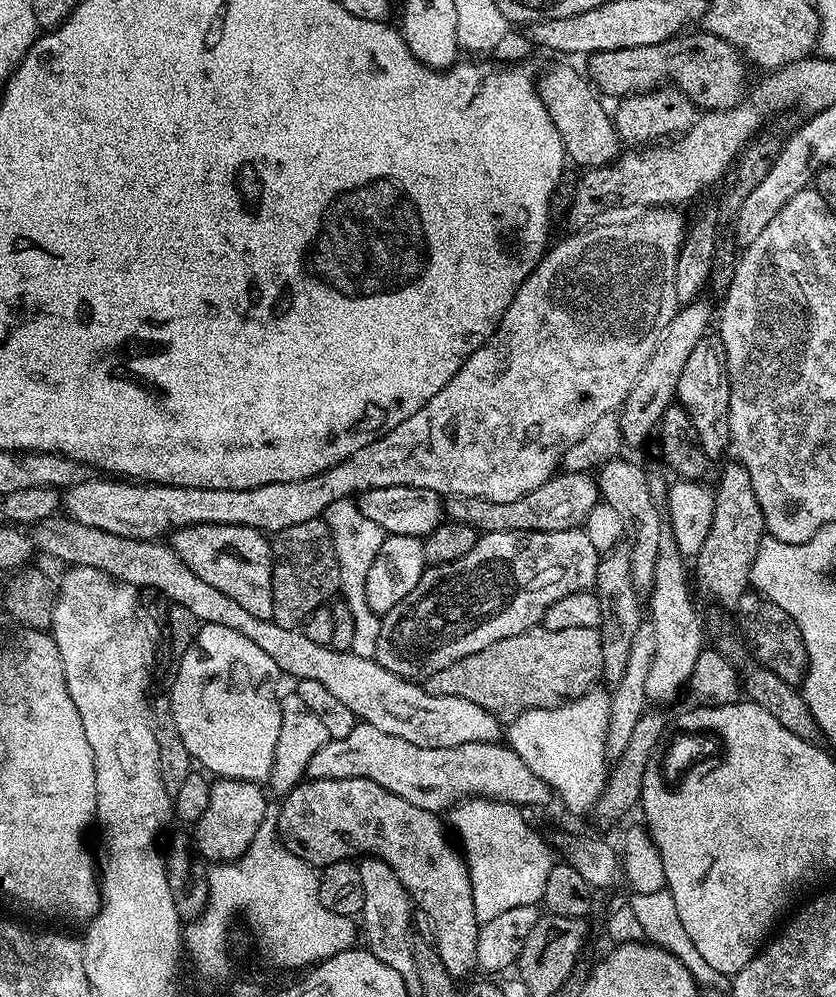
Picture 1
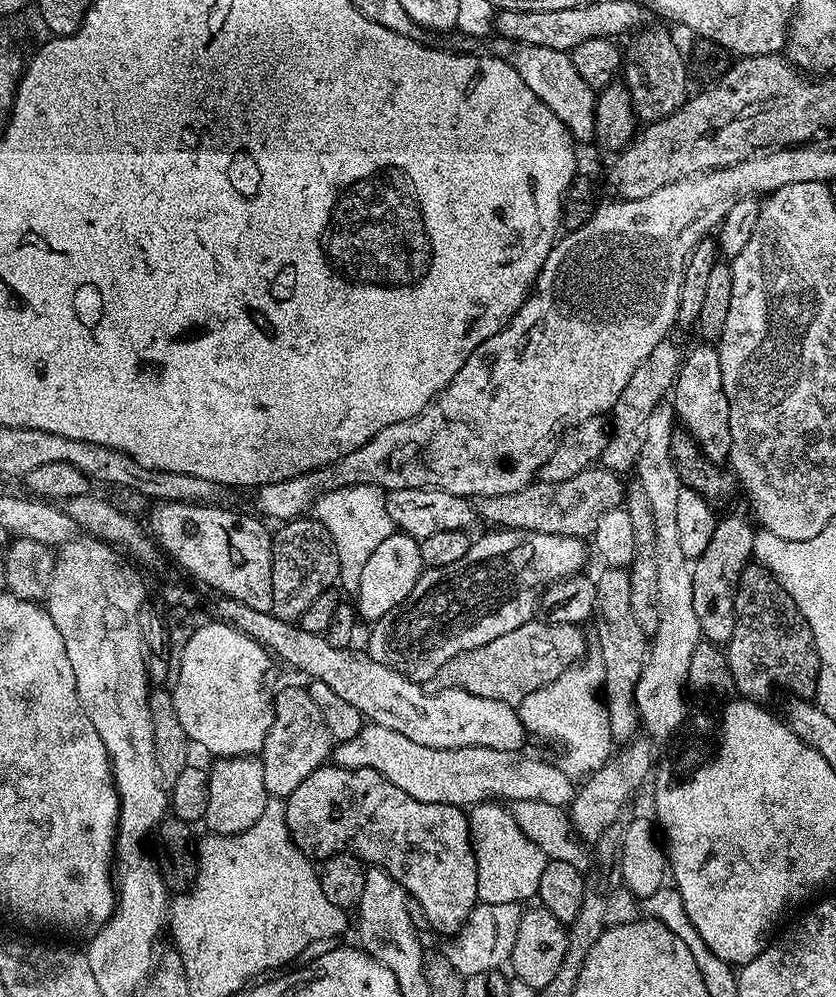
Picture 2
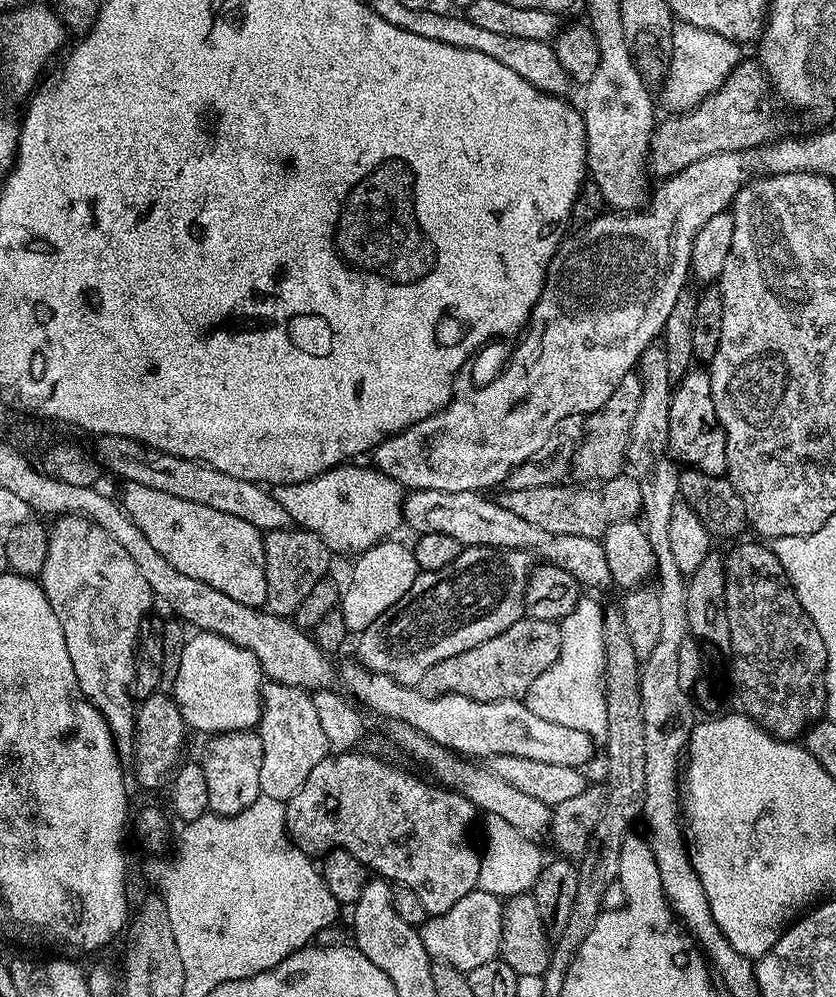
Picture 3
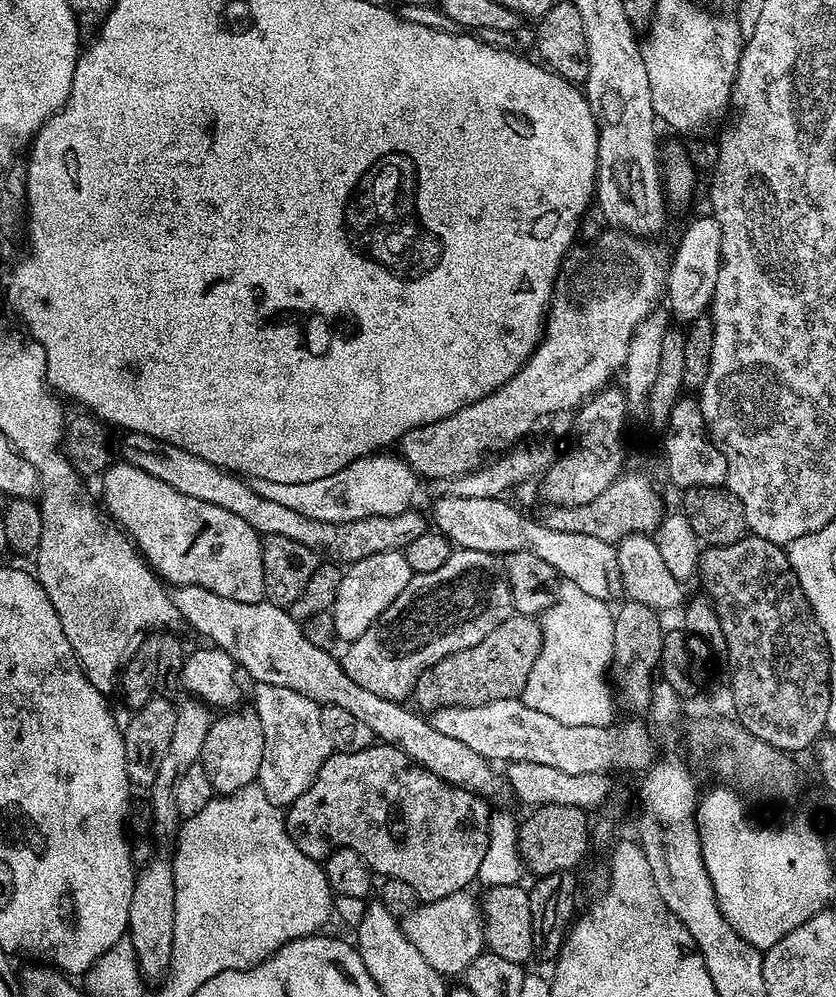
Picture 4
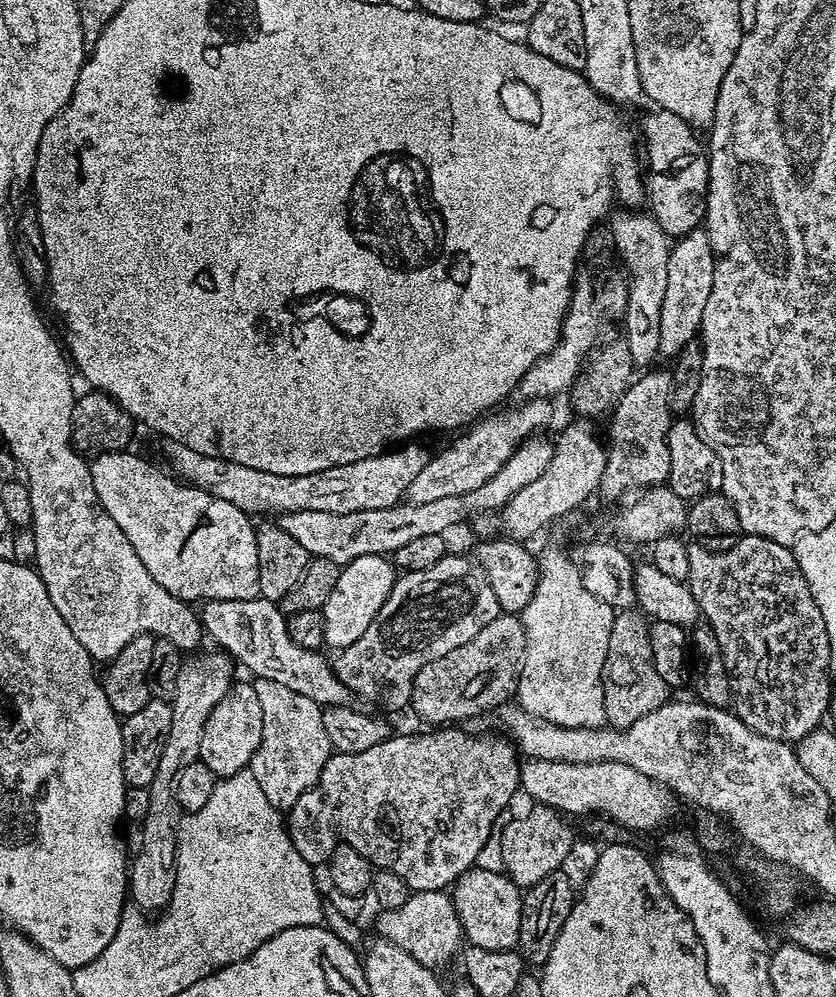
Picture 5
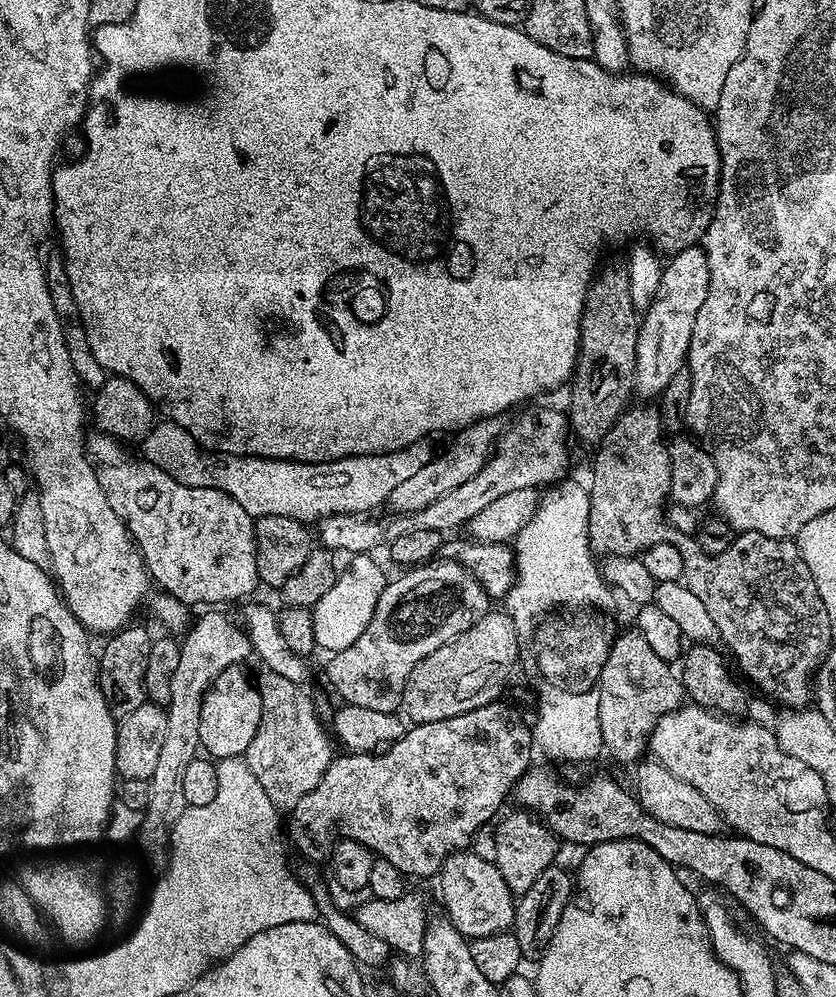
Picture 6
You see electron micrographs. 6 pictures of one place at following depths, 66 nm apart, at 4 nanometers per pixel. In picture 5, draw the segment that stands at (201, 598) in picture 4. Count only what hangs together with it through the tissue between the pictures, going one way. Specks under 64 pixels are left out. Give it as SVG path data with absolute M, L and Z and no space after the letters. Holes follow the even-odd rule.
M264 597L254 599L222 599L205 601L200 610L201 623L205 633L216 640L220 647L240 665L248 668L257 679L279 682L310 698L320 707L353 707L356 697L353 692L338 678L335 667L330 660L326 660L319 651L298 646L289 634L287 616L281 611L279 605Z

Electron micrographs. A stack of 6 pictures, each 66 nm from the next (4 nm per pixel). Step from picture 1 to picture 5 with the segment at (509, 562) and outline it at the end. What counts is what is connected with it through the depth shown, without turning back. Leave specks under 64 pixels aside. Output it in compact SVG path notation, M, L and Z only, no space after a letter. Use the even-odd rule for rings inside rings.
M449 554L442 558L442 562L434 562L430 570L403 573L397 579L390 592L390 598L382 602L382 610L370 622L366 634L358 638L350 646L339 649L334 667L338 678L353 692L356 698L365 696L373 700L380 708L405 708L412 703L412 687L414 678L422 666L434 662L434 658L442 658L442 654L450 654L450 650L458 650L478 630L483 630L494 622L494 618L502 615L499 601L494 594L494 586L490 578L477 564L475 559Z

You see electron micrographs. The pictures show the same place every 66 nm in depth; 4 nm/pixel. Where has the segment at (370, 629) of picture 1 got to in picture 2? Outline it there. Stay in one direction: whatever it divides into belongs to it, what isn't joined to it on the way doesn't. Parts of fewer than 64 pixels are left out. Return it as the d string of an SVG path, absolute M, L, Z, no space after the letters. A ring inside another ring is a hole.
M355 484L323 492L314 501L314 519L330 534L340 567L339 587L354 594L362 582L362 569L374 549L394 531L392 519L384 510L385 493L372 484Z

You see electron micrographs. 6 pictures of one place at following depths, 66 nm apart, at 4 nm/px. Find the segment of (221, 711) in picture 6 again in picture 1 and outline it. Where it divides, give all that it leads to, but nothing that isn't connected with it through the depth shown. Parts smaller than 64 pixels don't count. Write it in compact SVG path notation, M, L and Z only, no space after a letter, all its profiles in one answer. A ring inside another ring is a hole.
M220 778L212 784L206 814L194 825L194 847L205 861L236 860L254 842L254 834L258 834L258 826L262 826L262 818L266 818L270 806L270 800L260 788L263 787L259 783L250 780Z

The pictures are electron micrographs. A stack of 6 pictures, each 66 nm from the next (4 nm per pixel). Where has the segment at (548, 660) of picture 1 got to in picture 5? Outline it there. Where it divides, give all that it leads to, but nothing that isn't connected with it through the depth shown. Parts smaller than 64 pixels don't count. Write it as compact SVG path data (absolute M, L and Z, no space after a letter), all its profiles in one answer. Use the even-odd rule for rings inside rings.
M502 614L498 618L494 618L494 622L490 622L490 626L486 626L483 630L478 630L478 634L474 634L474 638L470 638L470 642L464 643L462 646L458 646L458 650L450 650L450 654L442 654L442 658L434 658L434 662L430 662L426 666L422 666L422 670L418 670L418 674L414 678L414 686L412 687L412 703L410 705L411 711L416 711L416 716L420 720L425 720L426 723L432 724L428 726L452 726L457 722L464 722L460 720L468 720L471 716L480 716L483 712L492 712L495 713L497 709L501 706L507 705L509 701L515 697L516 694L516 683L518 682L518 678L520 677L520 663L524 660L524 627L522 626L522 622L520 621L519 615L516 614Z

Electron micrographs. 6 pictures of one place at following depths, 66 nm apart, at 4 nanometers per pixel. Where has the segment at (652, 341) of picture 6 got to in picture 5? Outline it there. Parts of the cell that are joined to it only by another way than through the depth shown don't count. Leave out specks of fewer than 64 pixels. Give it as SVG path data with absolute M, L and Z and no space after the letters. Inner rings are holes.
M703 227L687 232L685 236L679 237L671 245L668 261L666 262L666 294L662 297L662 319L658 322L659 355L661 357L675 358L687 343L697 339L702 314L706 311L706 301L710 299L710 290L714 287L715 265L716 255L712 253L712 243Z

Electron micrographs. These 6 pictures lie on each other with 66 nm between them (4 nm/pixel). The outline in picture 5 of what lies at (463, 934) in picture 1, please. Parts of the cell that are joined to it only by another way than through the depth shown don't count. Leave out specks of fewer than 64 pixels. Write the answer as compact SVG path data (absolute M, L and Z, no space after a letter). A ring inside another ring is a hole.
M440 726L429 731L432 732L429 736L396 736L396 734L392 734L387 740L378 742L378 746L370 746L370 750L336 752L326 762L316 785L310 790L306 790L306 794L302 794L302 798L298 798L298 802L294 802L294 806L287 809L286 827L294 842L294 850L298 850L298 854L302 854L302 858L306 858L308 864L319 866L330 858L337 843L343 841L343 843L354 846L354 850L361 852L372 863L373 869L398 874L398 878L402 878L402 882L406 882L406 886L412 892L442 892L451 889L459 876L475 865L478 850L482 850L482 846L486 846L486 842L494 835L495 828L492 827L495 826L496 819L503 814L504 807L511 802L512 795L520 788L520 766L522 763L518 749L511 740L501 738L501 740L492 741L487 740L484 736L472 737L470 733L463 732L460 728L463 727ZM348 808L384 808L380 812L381 818L384 819L384 825L381 828L372 829L367 828L364 824L352 824L344 832L344 815L347 814Z

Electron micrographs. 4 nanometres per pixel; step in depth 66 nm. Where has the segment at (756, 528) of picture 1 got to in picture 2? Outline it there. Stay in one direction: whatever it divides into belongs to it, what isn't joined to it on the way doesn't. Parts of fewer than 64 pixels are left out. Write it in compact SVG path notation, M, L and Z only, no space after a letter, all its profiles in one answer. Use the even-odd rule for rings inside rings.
M732 512L729 516L721 515L716 521L716 529L706 550L702 550L700 557L692 564L694 614L698 614L701 637L712 642L727 642L734 634L736 591L744 569L753 559L752 547L757 534L753 521L747 515L745 516L740 512Z

